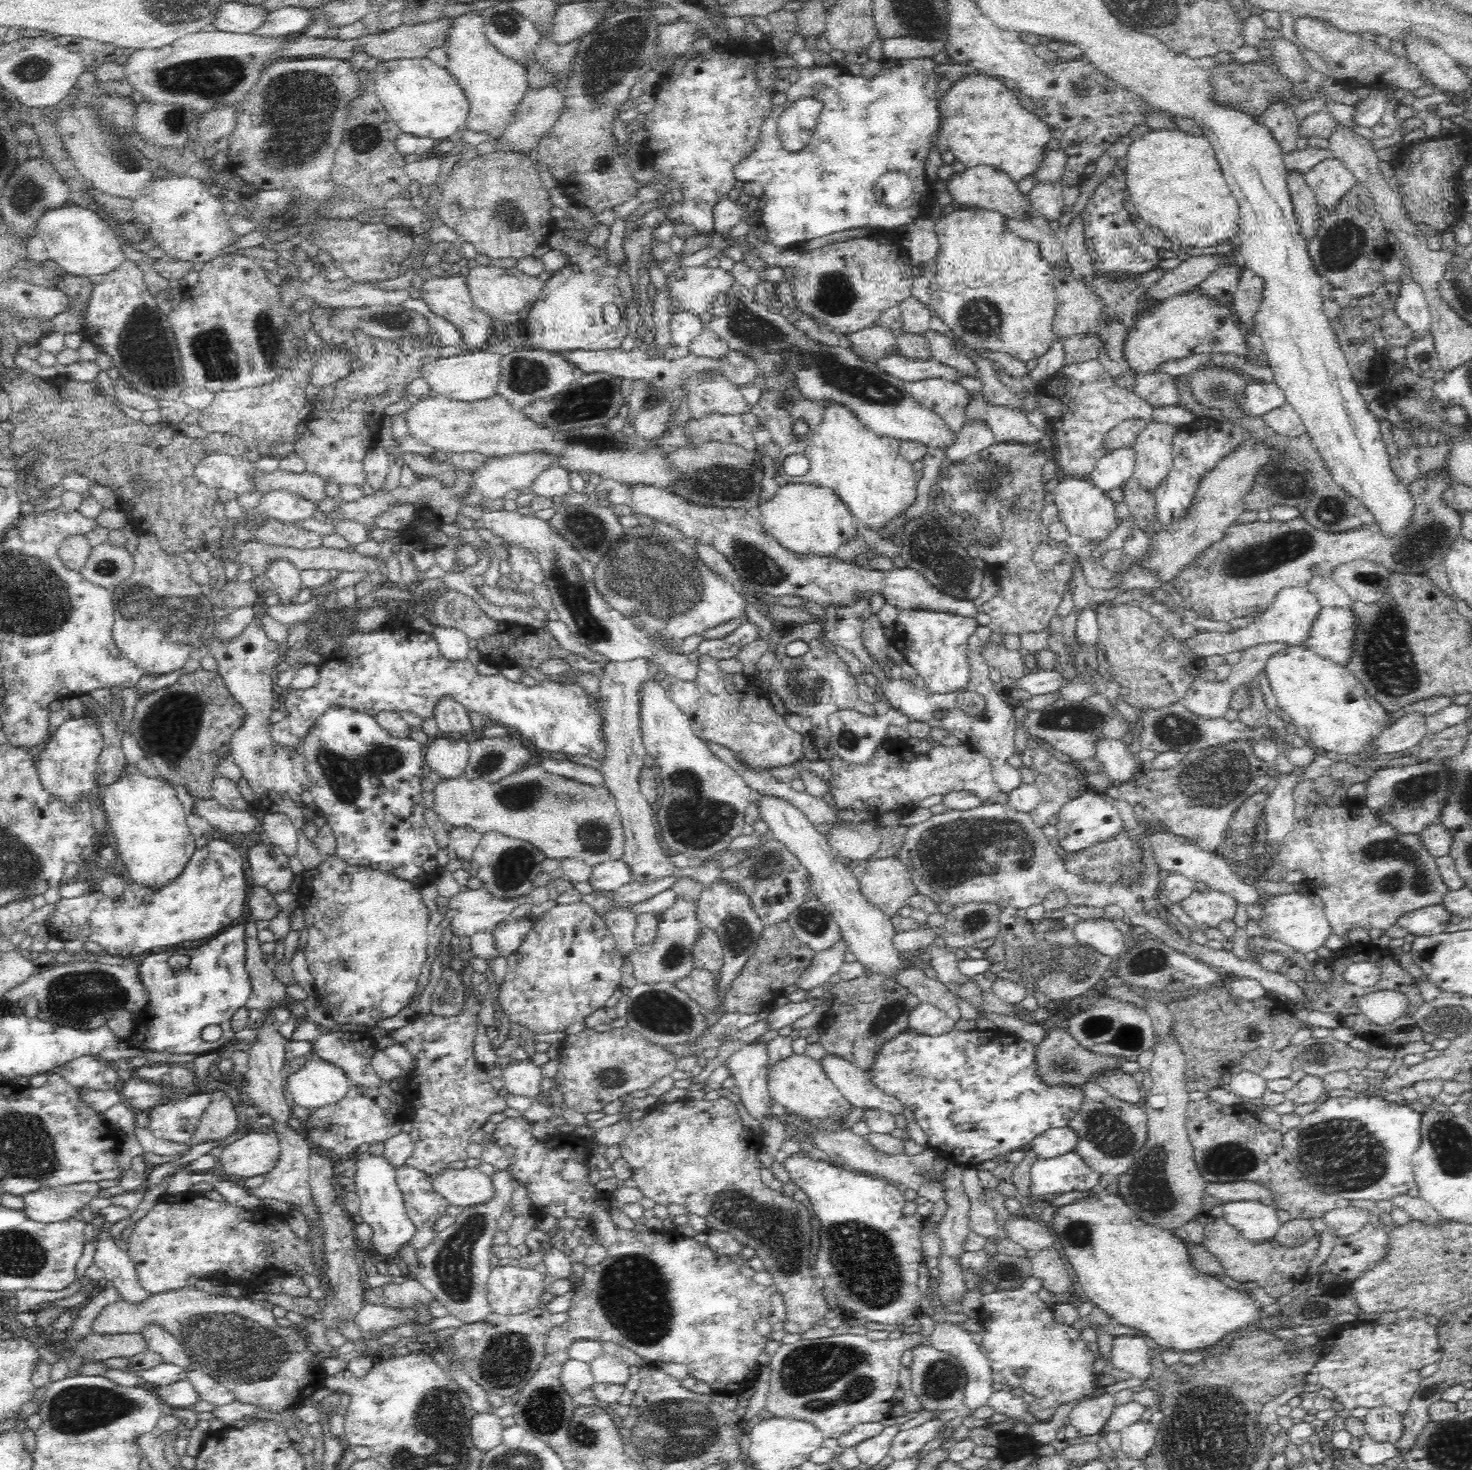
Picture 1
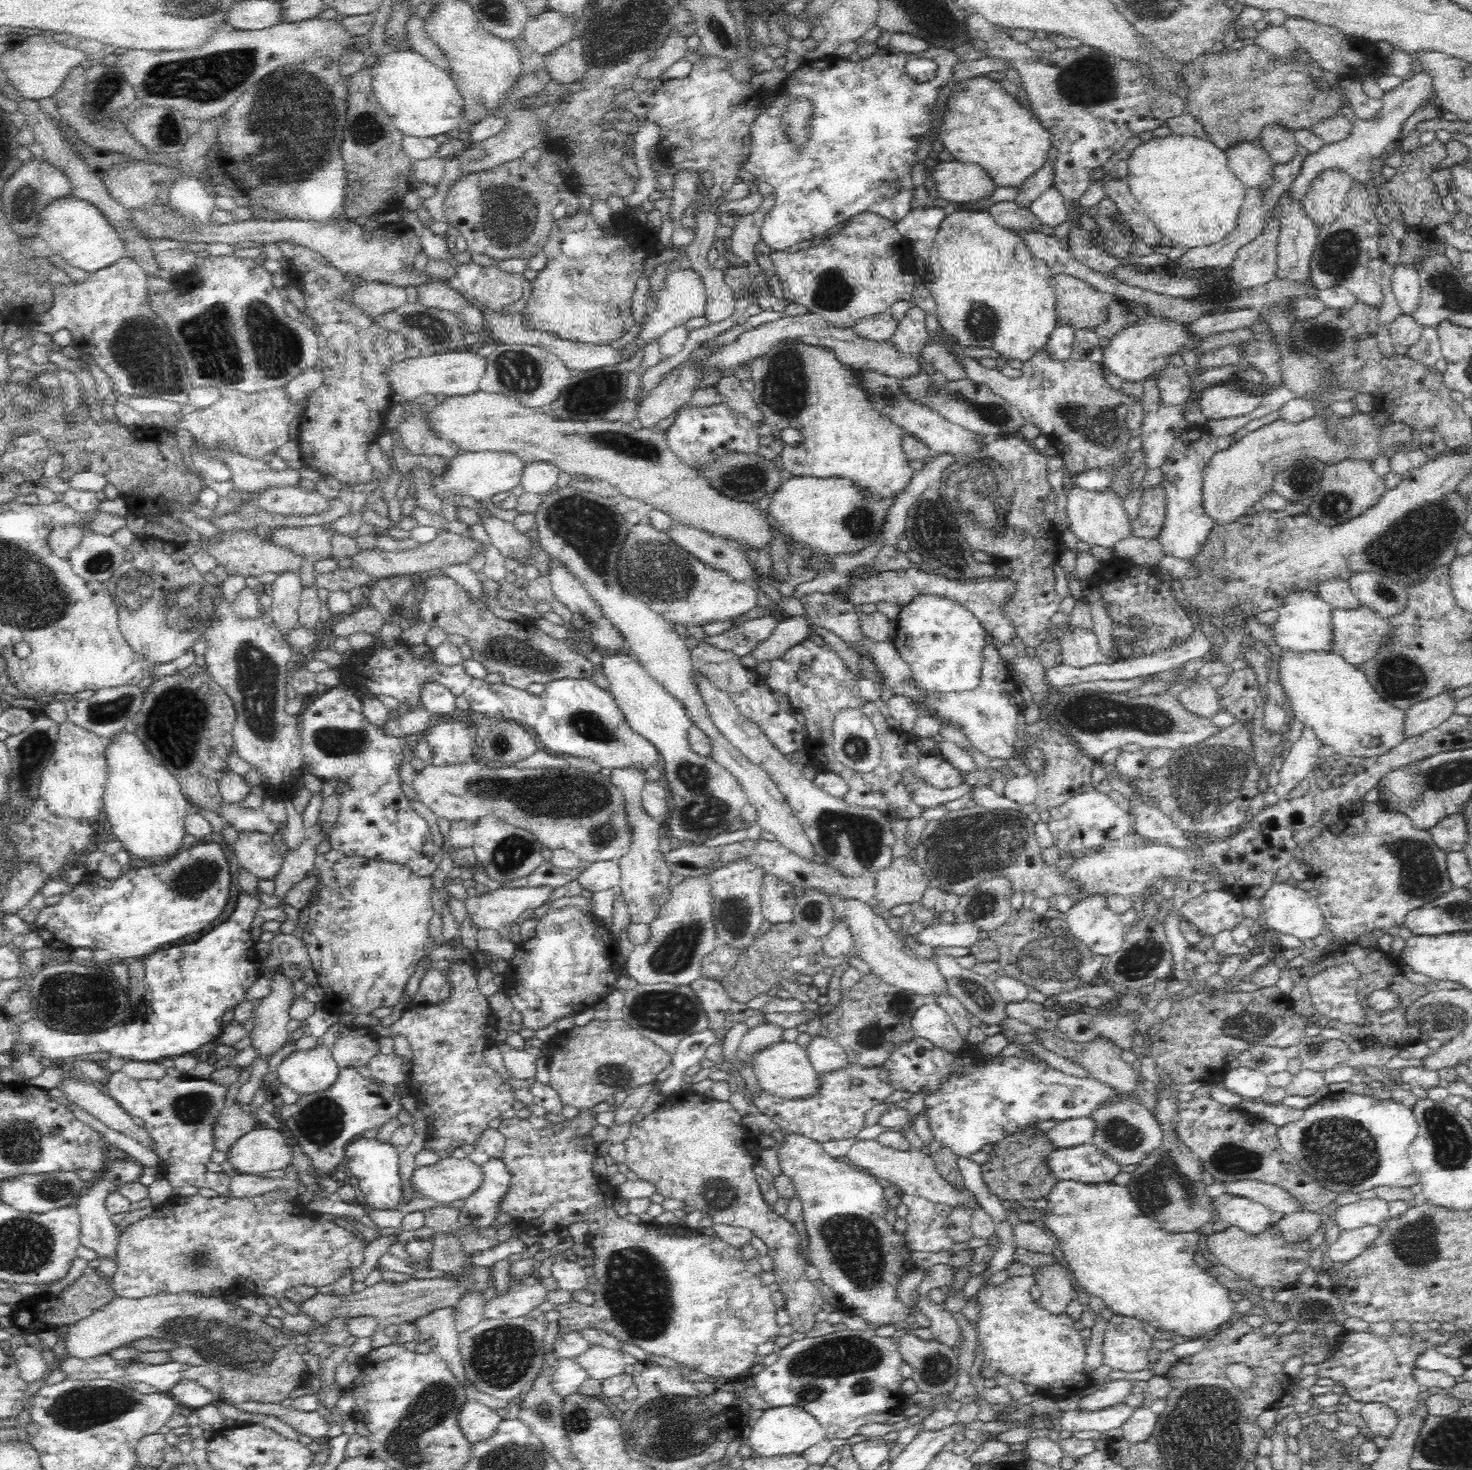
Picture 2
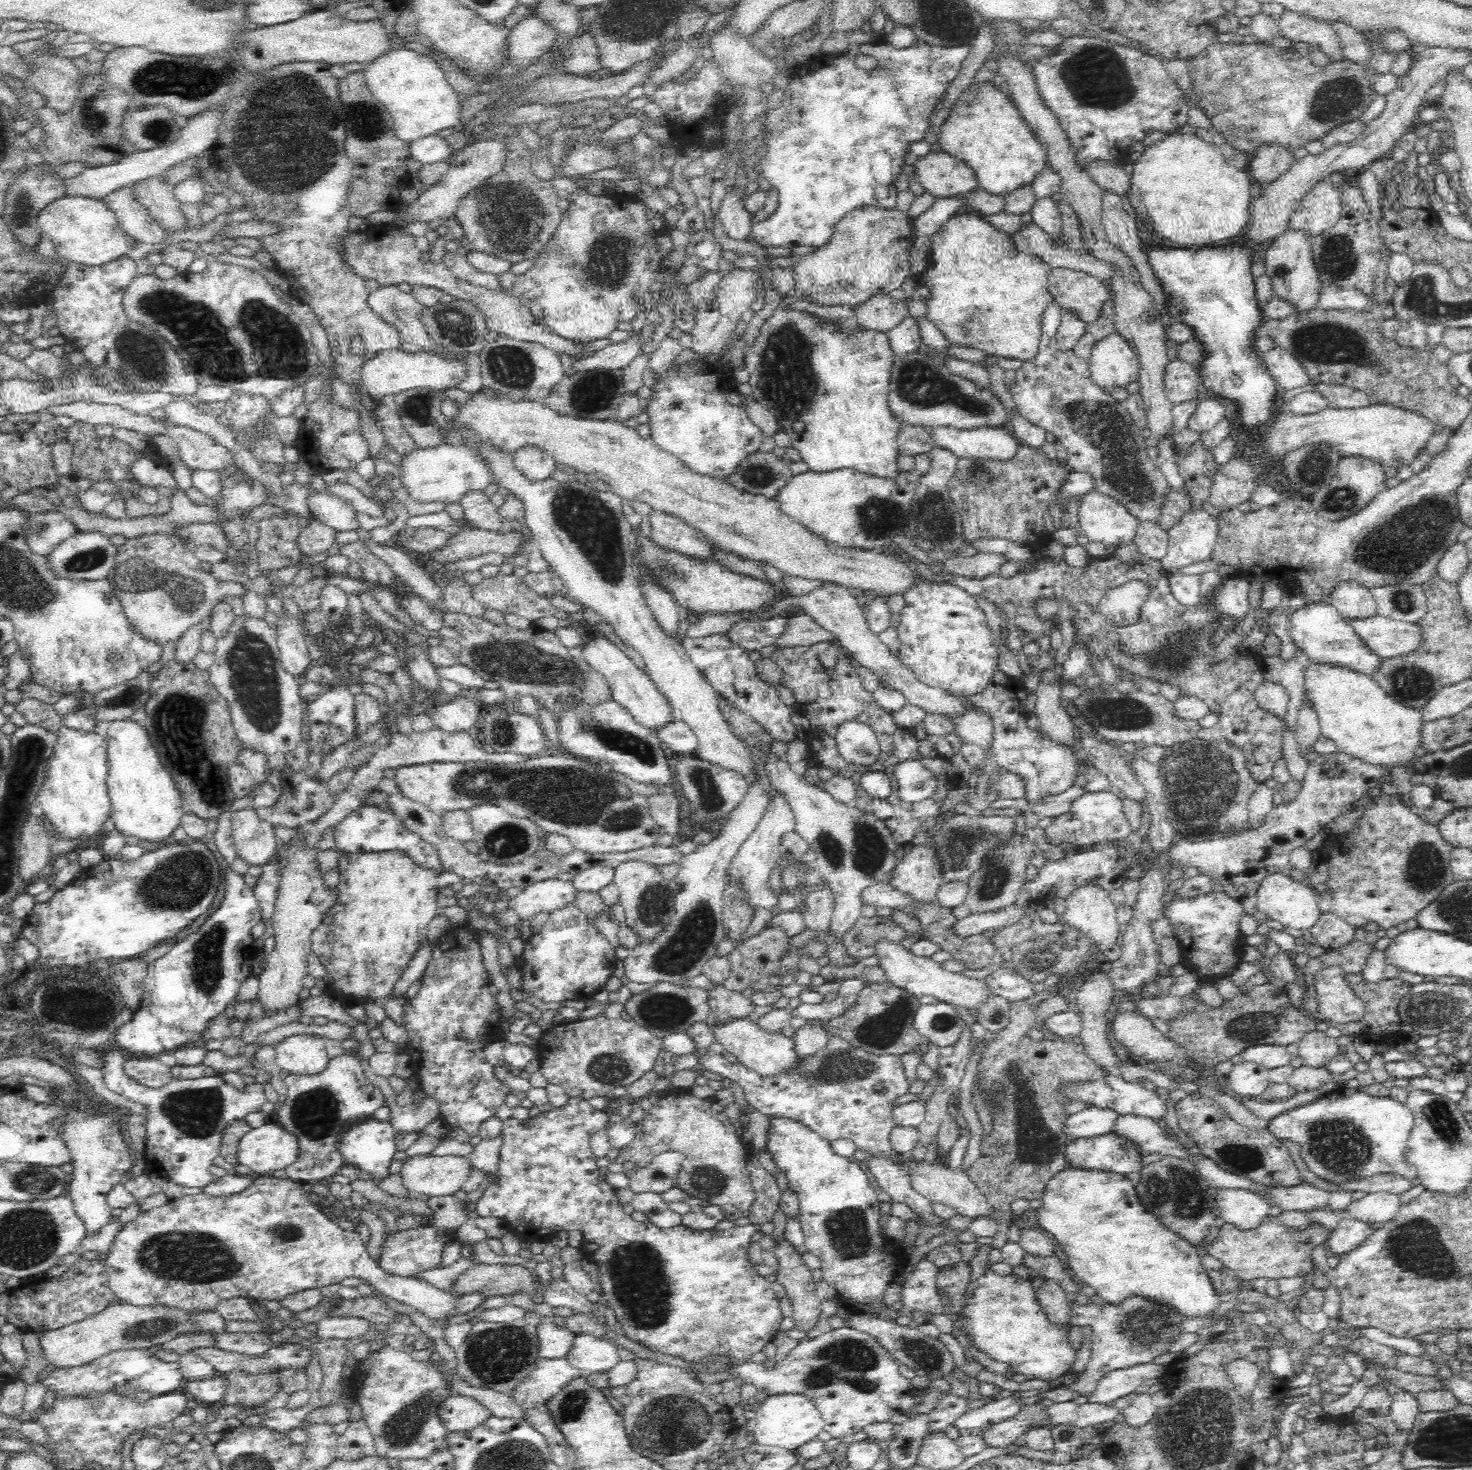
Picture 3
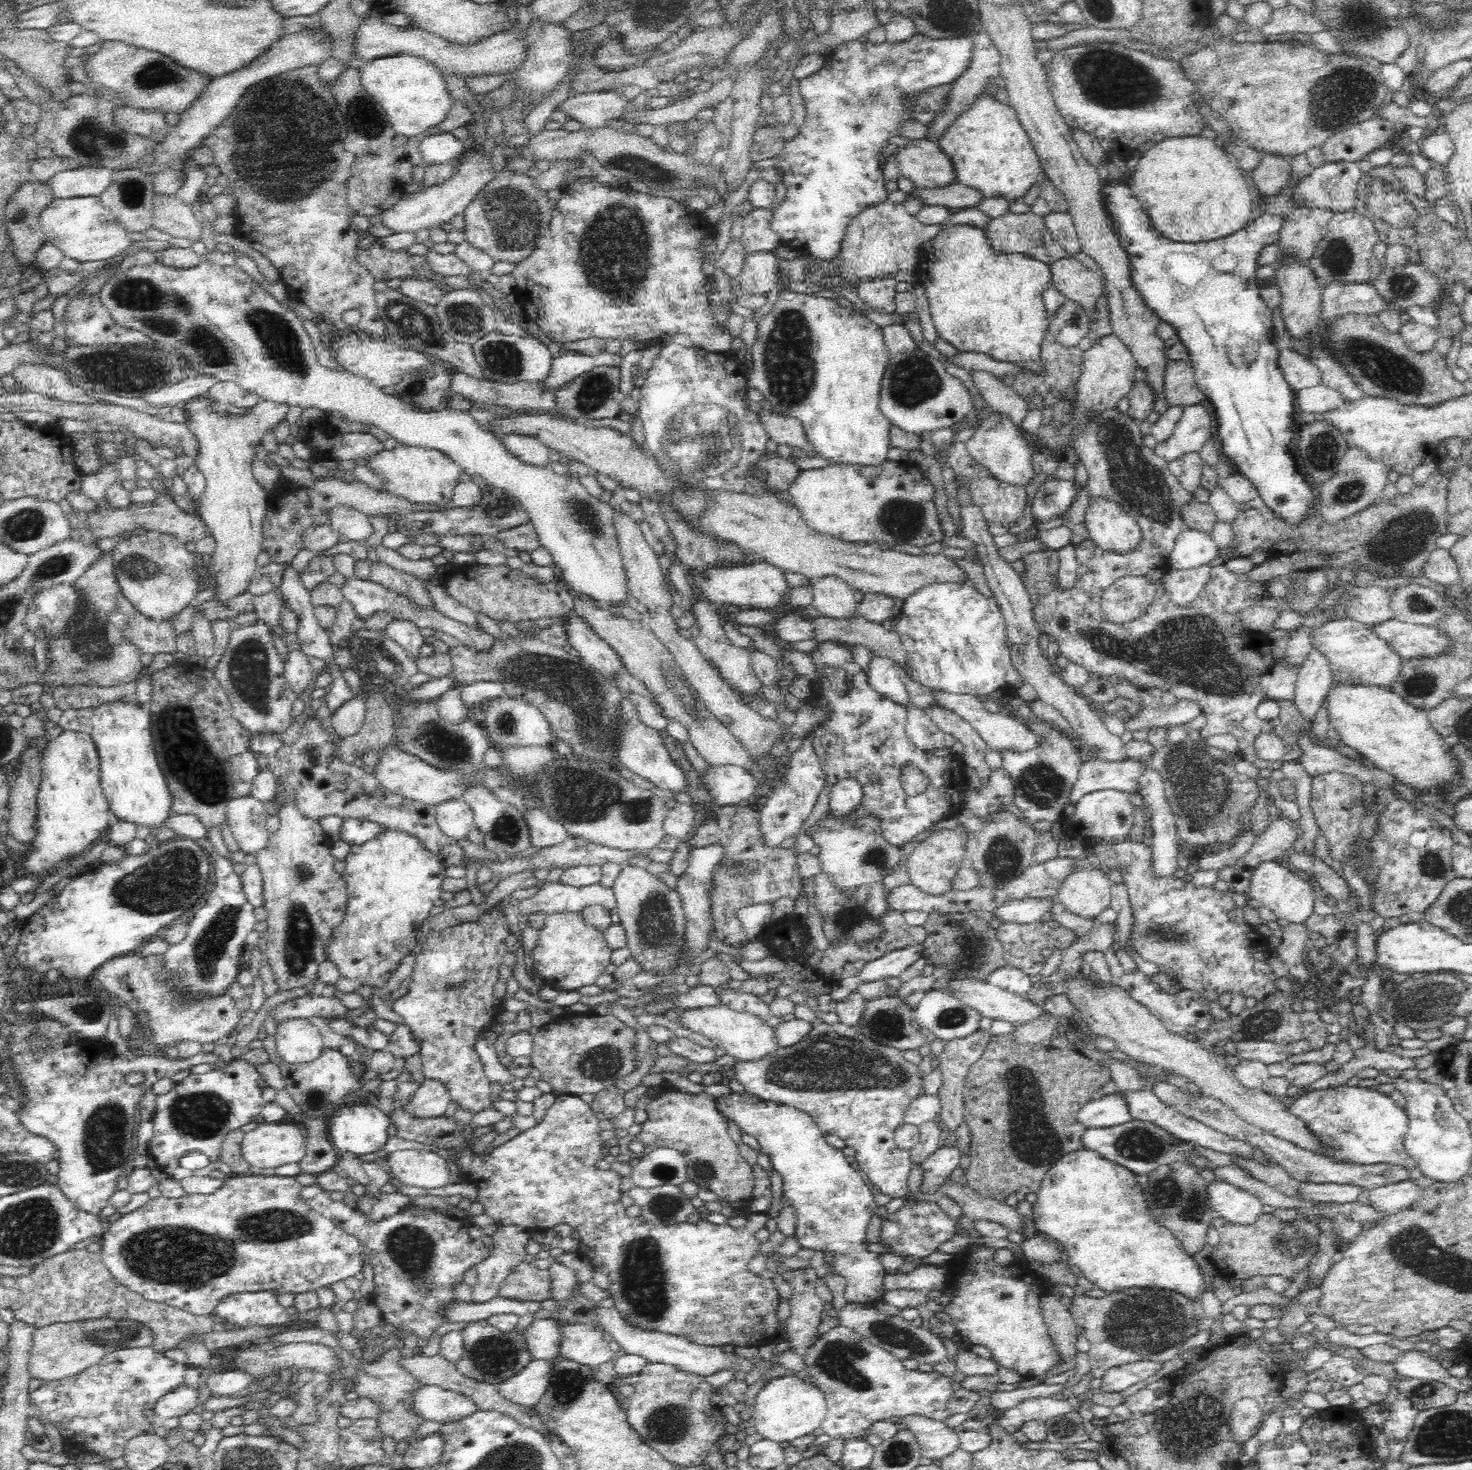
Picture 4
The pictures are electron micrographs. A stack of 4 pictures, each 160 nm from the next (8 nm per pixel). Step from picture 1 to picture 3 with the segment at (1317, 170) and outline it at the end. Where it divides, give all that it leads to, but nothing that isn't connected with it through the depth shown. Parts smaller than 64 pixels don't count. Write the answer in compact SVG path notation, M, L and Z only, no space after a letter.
M1330 177L1322 179L1304 195L1300 208L1290 218L1288 229L1304 230L1310 236L1322 234L1338 222L1342 200L1342 188L1334 185Z

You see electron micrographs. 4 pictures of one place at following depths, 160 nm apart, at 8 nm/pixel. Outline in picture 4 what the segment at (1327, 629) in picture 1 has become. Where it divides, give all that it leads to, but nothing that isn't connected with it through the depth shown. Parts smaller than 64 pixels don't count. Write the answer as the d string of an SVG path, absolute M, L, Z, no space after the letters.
M1392 618L1369 627L1369 630L1402 659L1431 657L1449 647L1449 640L1433 626Z

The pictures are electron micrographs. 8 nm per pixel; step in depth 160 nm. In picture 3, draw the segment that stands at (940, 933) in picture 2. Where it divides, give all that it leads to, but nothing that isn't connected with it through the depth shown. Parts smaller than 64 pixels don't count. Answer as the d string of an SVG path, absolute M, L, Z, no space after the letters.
M1016 903L1010 908L1004 908L1000 912L986 912L982 914L970 914L962 919L957 919L951 926L951 933L956 938L970 938L976 934L982 934L992 928L997 929L1002 925L1006 926L1016 922L1024 911L1031 910L1031 907L1018 907Z

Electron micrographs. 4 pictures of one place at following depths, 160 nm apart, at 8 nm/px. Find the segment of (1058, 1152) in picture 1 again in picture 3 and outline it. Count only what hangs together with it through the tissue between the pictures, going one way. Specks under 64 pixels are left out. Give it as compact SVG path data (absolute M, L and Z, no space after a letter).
M1086 1108L1082 1112L1067 1116L1062 1131L1069 1141L1075 1141L1078 1138L1094 1138L1109 1134L1116 1118L1118 1114L1112 1110Z

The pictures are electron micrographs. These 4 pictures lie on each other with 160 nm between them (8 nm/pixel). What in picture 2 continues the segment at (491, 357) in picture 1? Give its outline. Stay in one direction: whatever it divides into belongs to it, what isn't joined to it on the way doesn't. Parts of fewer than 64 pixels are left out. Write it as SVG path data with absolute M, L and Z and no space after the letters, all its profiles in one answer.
M474 348L460 351L448 351L432 356L408 358L388 370L388 379L392 391L399 394L402 400L415 399L422 394L435 394L439 398L464 397L480 391L480 380L486 372L486 358L479 356Z

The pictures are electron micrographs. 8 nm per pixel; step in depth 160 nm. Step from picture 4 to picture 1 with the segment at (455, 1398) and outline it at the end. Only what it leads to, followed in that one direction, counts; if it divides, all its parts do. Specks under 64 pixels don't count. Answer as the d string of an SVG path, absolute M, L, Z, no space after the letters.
M497 1412L492 1414L474 1414L470 1432L475 1447L484 1453L495 1450L502 1445L503 1430L501 1417Z

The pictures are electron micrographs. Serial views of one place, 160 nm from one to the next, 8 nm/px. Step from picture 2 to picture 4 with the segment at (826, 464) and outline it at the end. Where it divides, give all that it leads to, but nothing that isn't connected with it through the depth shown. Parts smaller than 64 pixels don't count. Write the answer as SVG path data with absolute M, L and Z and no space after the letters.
M790 288L780 292L779 298L776 300L776 304L770 308L770 312L758 320L756 341L752 344L752 366L750 368L743 366L742 368L747 382L746 386L747 388L756 388L774 406L774 412L782 416L797 418L801 422L801 428L804 429L807 447L814 448L818 458L828 460L832 465L880 466L888 461L888 450L892 448L890 430L893 425L892 421L882 414L879 407L882 378L884 378L891 354L885 345L882 327L857 311L844 308L838 304L837 300L798 294L794 292L794 289Z

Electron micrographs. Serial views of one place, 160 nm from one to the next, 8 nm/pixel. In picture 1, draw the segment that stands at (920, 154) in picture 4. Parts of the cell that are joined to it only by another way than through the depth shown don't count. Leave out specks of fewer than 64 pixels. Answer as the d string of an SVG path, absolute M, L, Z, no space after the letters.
M976 166L966 168L960 173L954 173L947 182L947 191L951 194L957 206L976 207L984 210L1001 212L1007 218L1024 221L1032 216L1039 216L1040 211L1032 208L1029 193L1022 193L1018 189L1017 181L1003 170L994 166Z

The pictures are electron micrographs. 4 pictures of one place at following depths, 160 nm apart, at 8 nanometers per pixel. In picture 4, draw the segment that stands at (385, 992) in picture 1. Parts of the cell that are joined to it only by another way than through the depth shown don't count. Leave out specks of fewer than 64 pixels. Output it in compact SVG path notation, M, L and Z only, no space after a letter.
M392 829L386 830L380 838L366 842L364 846L350 847L345 861L346 869L340 875L347 884L347 907L340 924L334 926L331 937L324 941L325 960L333 962L333 966L337 967L339 980L335 988L343 993L356 993L362 986L384 989L404 958L421 944L418 930L430 916L434 900L438 900L442 894L445 868L416 838Z

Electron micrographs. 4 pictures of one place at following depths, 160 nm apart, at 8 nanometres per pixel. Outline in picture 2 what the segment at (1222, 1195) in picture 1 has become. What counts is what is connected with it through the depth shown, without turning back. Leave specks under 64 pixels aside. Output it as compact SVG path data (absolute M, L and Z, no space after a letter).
M1244 1179L1224 1183L1223 1192L1232 1196L1249 1198L1254 1202L1259 1202L1267 1206L1272 1212L1290 1214L1291 1212L1298 1211L1297 1199L1292 1198L1283 1188L1274 1186L1273 1184Z

